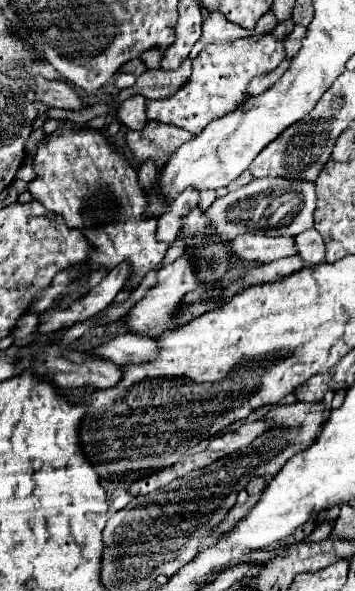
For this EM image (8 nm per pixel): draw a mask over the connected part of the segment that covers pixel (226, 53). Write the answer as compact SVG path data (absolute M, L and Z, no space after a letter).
M263 35L259 41L237 39L227 45L207 45L197 59L193 59L193 75L187 85L183 85L175 95L159 101L147 101L149 121L167 121L175 127L187 129L199 135L209 121L219 119L239 107L245 99L245 87L257 75L273 71L285 59L283 41L273 35Z

